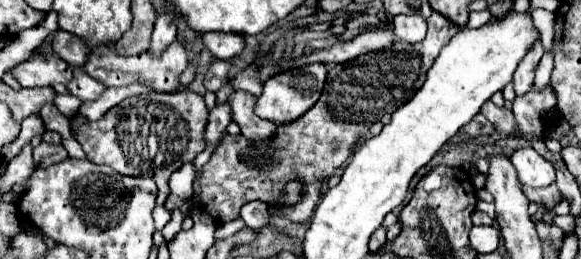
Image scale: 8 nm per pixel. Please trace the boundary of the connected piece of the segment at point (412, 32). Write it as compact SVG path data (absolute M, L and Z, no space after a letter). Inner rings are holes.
M394 16L396 38L408 44L416 44L426 36L426 20L422 16Z

